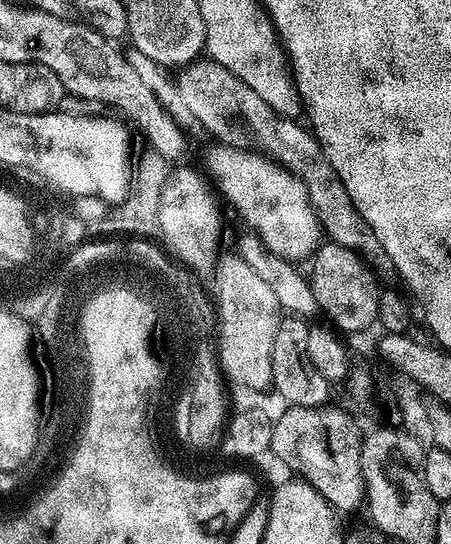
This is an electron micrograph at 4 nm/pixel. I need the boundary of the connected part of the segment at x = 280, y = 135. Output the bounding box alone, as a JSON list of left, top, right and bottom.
[176,59,395,278]

